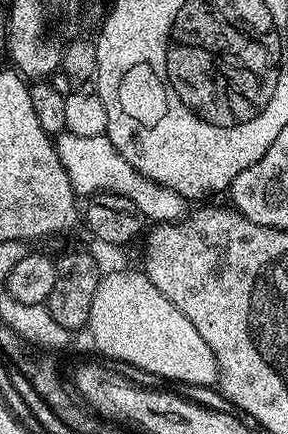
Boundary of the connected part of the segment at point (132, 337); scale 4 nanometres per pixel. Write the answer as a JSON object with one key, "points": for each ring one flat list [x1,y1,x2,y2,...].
{"points":[[142,271,136,273,108,273,105,272,100,278,98,287,94,291,94,299,90,303,90,315,86,333,92,336,92,341,96,344,96,349,109,362,130,363,142,371,150,371,158,375,165,382,176,381,180,385,211,385,215,386,218,381,218,366,214,351,198,335,198,327,150,283,150,279]]}

